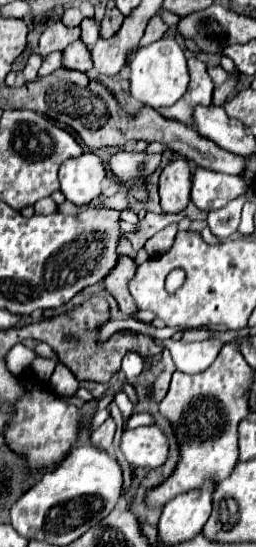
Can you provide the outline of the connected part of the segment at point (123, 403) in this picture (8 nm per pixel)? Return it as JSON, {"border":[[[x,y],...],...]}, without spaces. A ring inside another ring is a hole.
{"border":[[[124,391],[116,393],[114,403],[118,405],[118,409],[120,409],[120,413],[122,413],[122,429],[128,429],[128,419],[130,419],[130,415],[132,415],[132,403],[130,403],[128,395],[126,395]]]}

